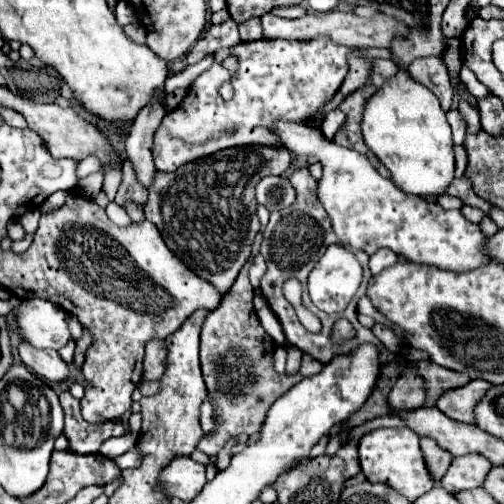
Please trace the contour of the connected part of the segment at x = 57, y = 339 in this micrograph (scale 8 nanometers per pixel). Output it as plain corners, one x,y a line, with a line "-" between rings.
30,298
18,306
18,328
24,340
38,348
62,348
70,330
66,324
66,312
48,300

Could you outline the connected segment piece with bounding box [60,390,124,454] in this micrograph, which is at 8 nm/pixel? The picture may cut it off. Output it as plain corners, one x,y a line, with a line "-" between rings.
68,390
60,394
60,404
66,414
64,436
70,442
70,450
76,454
96,454
100,444
110,436
122,436
124,426
120,422
104,420
104,422
86,422
80,414
80,400
74,398

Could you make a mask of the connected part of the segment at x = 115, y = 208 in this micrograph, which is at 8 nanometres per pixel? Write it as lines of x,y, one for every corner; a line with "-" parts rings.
110,202
106,207
107,216
112,222
118,226
127,226
131,222
131,218
128,216
125,210
122,207

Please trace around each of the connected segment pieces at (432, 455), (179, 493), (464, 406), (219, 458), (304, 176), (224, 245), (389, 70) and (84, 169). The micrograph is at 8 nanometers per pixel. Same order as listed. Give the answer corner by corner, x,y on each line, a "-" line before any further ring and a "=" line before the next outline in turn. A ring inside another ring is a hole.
420,438
420,448
422,448
424,462
426,462
426,468
428,468
430,476
432,476
432,480
440,482
442,474
446,474
446,468
452,462
452,454
438,448
436,442
430,440
430,438
=
176,456
164,466
158,476
158,488
166,496
176,496
184,502
190,502
194,494
206,484
206,466
194,462
190,456
=
470,380
466,386
450,388
440,394
436,400
438,410
442,410
448,418
468,422
472,424
472,410
478,404
478,398
482,398
486,386
490,386
486,380
=
231,438
221,449
221,451
216,455
215,464
219,470
226,469
230,464
230,450
235,445
235,438
=
298,168
298,170
294,170
294,172
288,176
288,180
290,180
290,184
292,184
294,190
296,190
296,200
294,200
294,204
288,206
286,210
272,212
272,214
270,214
270,222
268,222
268,226
264,228
264,240
262,240
262,250
260,250
260,254
264,256
264,260
266,260
266,264
268,264
268,272
266,272
266,276
262,278
260,290
262,290
262,294
266,296
268,306
270,306
270,308
274,310
274,314
278,316
278,320
280,320
280,324
282,324
282,328
284,328
284,334
286,334
288,342
290,342
290,344
294,342
294,346
298,346
302,352
308,352
310,356
314,356
316,360
320,360
320,362
326,364
326,362
330,360
330,356
336,356
336,354
340,352
340,348
344,348
344,352
348,352
348,348
358,348
358,346
364,344
364,342
376,342
376,340
378,340
378,338
372,334
372,330
360,326
360,322
356,320
356,306
358,306
358,300
366,294
368,282
370,282
370,278
372,278
372,272
368,270
368,260
362,258
360,262
362,262
362,266
364,266
364,280
362,280
362,286
360,286
358,294
350,300
350,304
346,306
344,312
326,314
326,312
318,310
318,308
312,304
312,300
310,300
310,296
308,296
308,292
306,292
306,278
308,278
310,270
314,268
314,264
320,260
320,256
326,252
326,248
336,242
336,236
334,236
332,224
330,224
330,218
328,218
324,206
318,202
318,196
316,196
316,180
310,176
308,168
-
290,278
296,278
296,280
302,284
302,288
304,288
304,308
308,308
308,310
314,312
314,314
320,314
322,330
320,330
318,334
308,332
308,330
298,322
296,310
294,310
292,304
284,298
282,286
284,286
284,282
290,280
-
340,318
346,318
346,320
354,326
356,336
350,338
350,340
346,340
346,342
342,342
342,344
334,344
334,342
332,342
332,328
334,328
336,320
340,320
=
234,146
210,156
192,160
180,166
174,172
156,170
150,196
144,206
144,214
150,222
160,230
166,246
202,280
210,282
222,296
230,292
232,284
238,278
240,268
250,258
250,248
256,232
260,230
260,222
256,216
256,196
254,188
258,180
270,174
282,176
290,166
290,152
282,150
282,146
=
374,60
374,62
372,62
372,74
370,74
370,76
372,76
372,84
374,84
376,88
382,86
384,78
390,76
390,74
394,74
396,68
398,68
398,66
394,66
392,60
=
91,155
78,164
78,178
82,179
94,172
101,171
101,165
96,156

